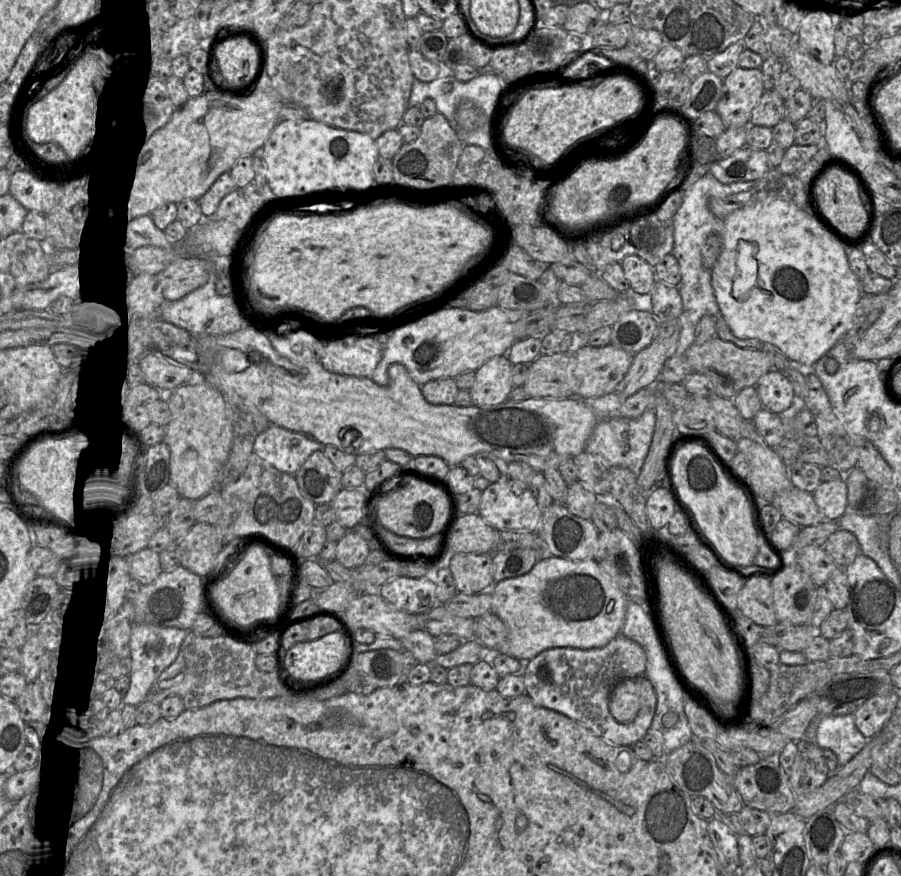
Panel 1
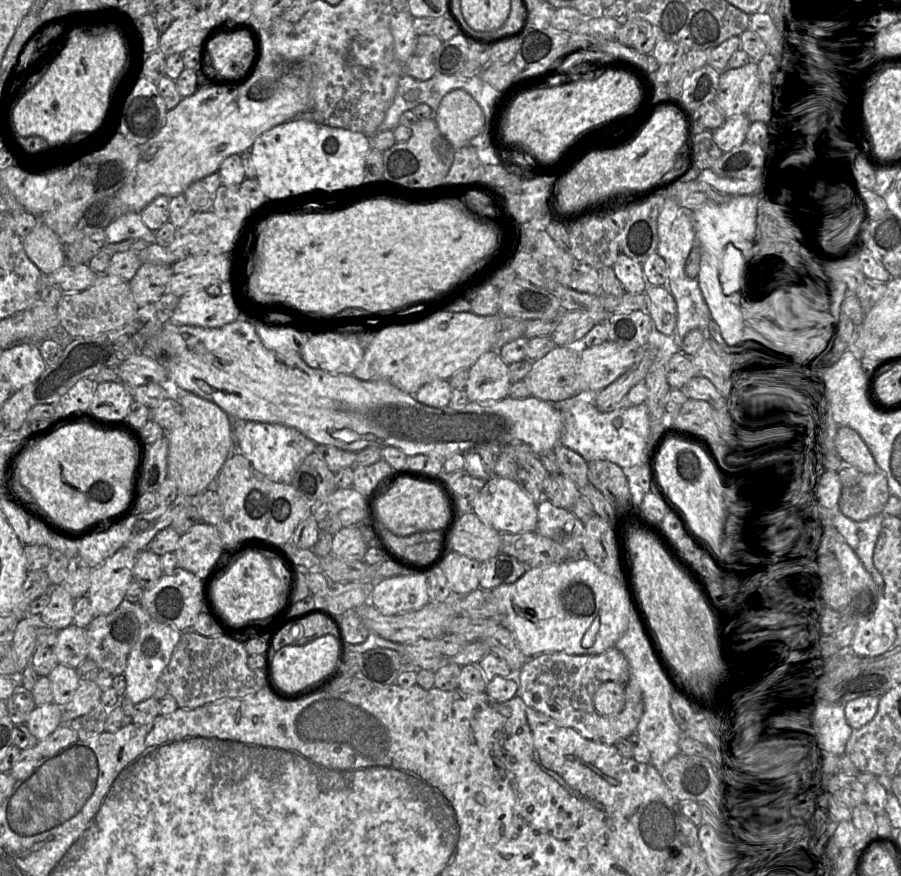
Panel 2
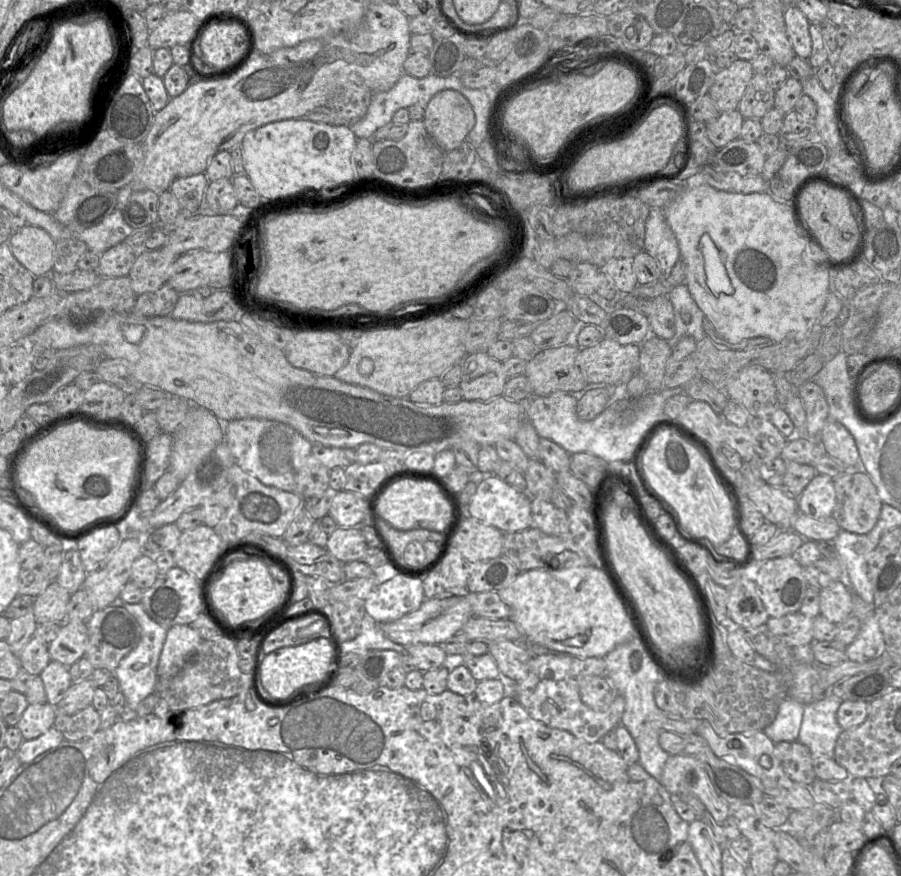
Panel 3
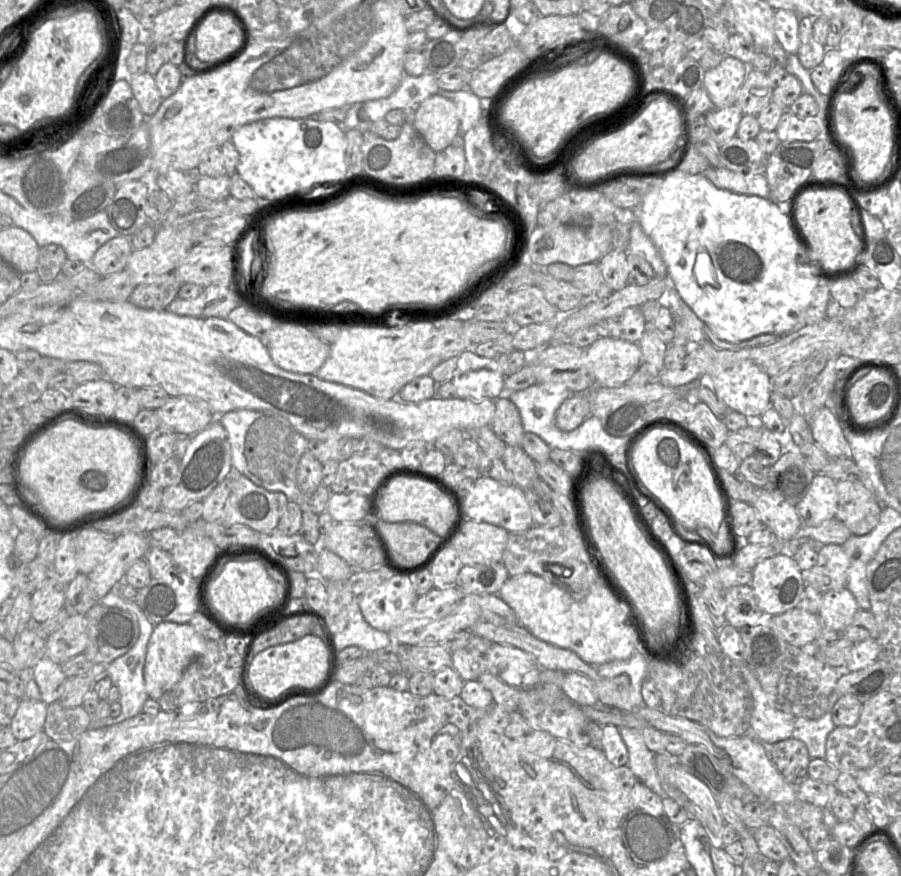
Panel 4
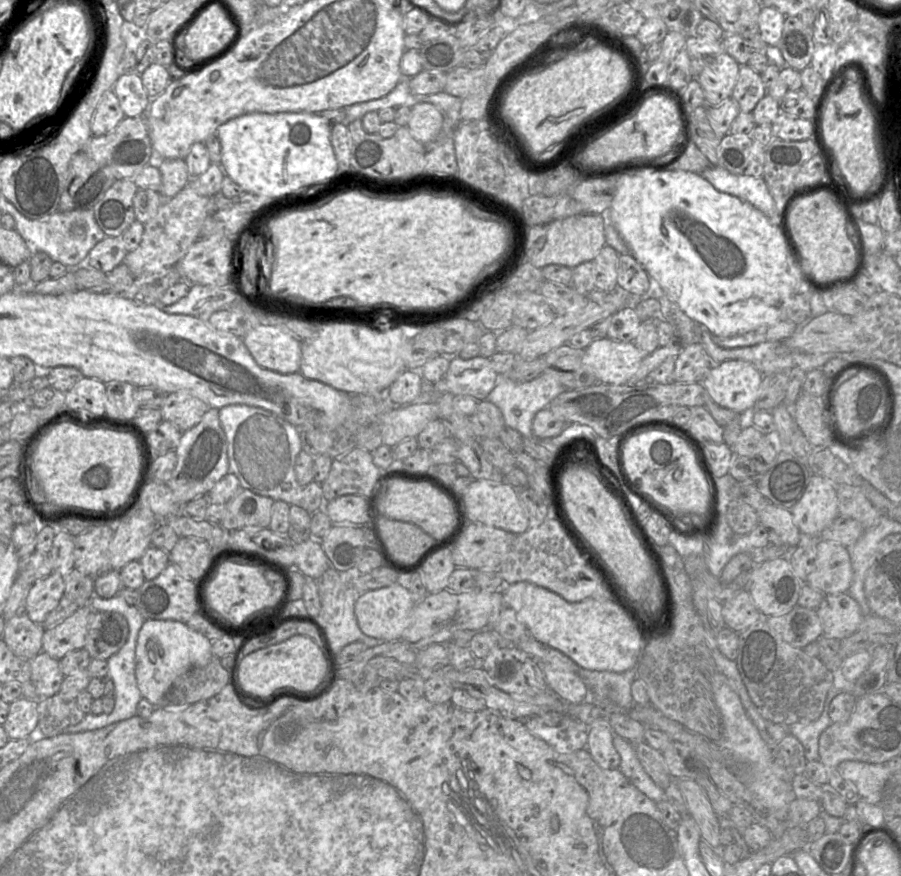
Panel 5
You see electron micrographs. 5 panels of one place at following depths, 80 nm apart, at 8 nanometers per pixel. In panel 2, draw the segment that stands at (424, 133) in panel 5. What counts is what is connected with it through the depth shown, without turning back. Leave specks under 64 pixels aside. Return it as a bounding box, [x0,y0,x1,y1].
[433,90,485,150]

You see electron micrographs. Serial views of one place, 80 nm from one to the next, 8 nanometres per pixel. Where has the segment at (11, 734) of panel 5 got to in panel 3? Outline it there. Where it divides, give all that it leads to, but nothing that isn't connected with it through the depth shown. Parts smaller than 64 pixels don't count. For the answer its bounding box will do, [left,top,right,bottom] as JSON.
[16,703,57,740]

